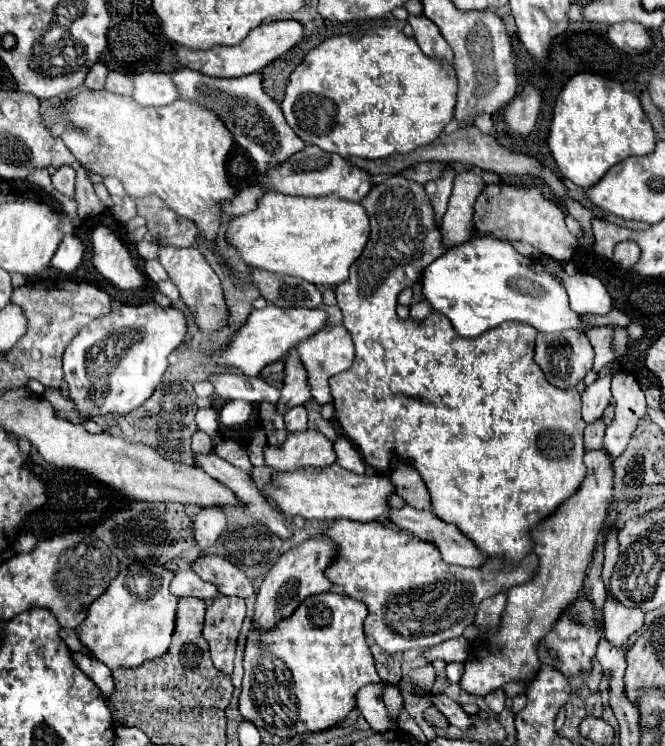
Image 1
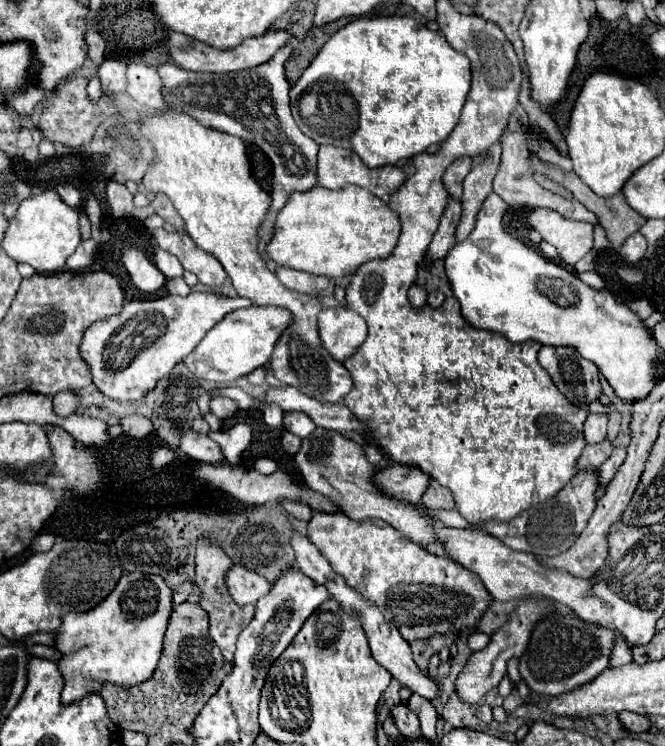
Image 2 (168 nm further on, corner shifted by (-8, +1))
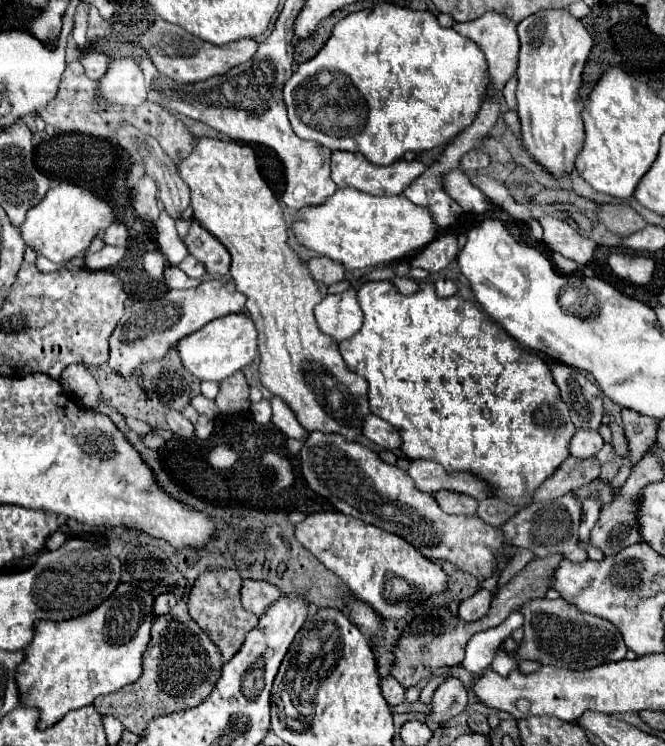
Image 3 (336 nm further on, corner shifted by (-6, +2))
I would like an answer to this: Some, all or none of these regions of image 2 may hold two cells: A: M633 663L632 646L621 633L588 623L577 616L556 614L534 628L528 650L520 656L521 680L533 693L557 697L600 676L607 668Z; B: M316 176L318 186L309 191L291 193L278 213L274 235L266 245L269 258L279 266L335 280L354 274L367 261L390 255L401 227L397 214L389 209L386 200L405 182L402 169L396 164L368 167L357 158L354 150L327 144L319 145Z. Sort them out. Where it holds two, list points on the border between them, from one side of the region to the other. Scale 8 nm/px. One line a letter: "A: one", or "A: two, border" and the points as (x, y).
A: two, border (613, 630), (613, 641), (608, 660), (609, 667)
B: two, border (318, 186), (329, 189), (338, 189), (345, 185), (362, 186), (385, 201)

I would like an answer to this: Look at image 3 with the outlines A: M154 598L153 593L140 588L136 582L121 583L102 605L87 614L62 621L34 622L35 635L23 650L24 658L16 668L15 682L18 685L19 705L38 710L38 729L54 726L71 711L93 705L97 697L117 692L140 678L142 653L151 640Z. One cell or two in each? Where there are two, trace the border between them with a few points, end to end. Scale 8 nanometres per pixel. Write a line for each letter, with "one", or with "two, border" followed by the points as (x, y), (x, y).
A: one

